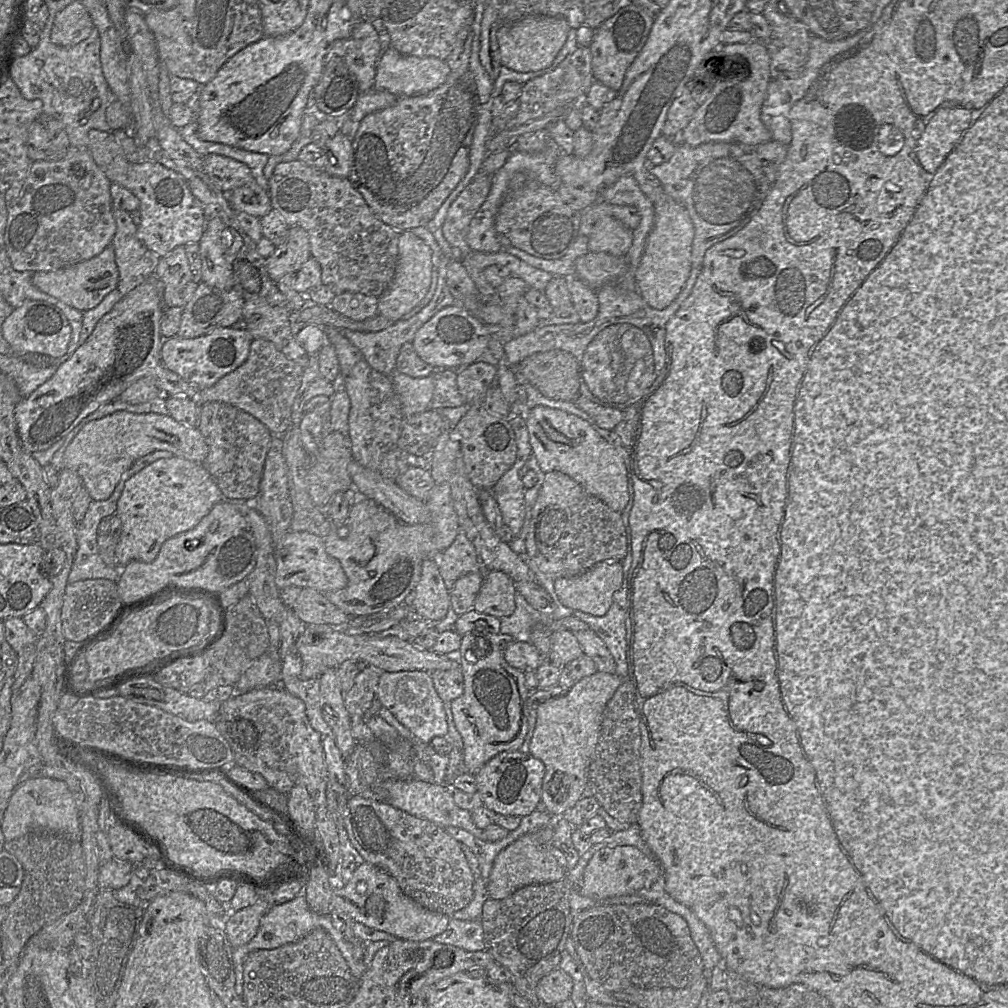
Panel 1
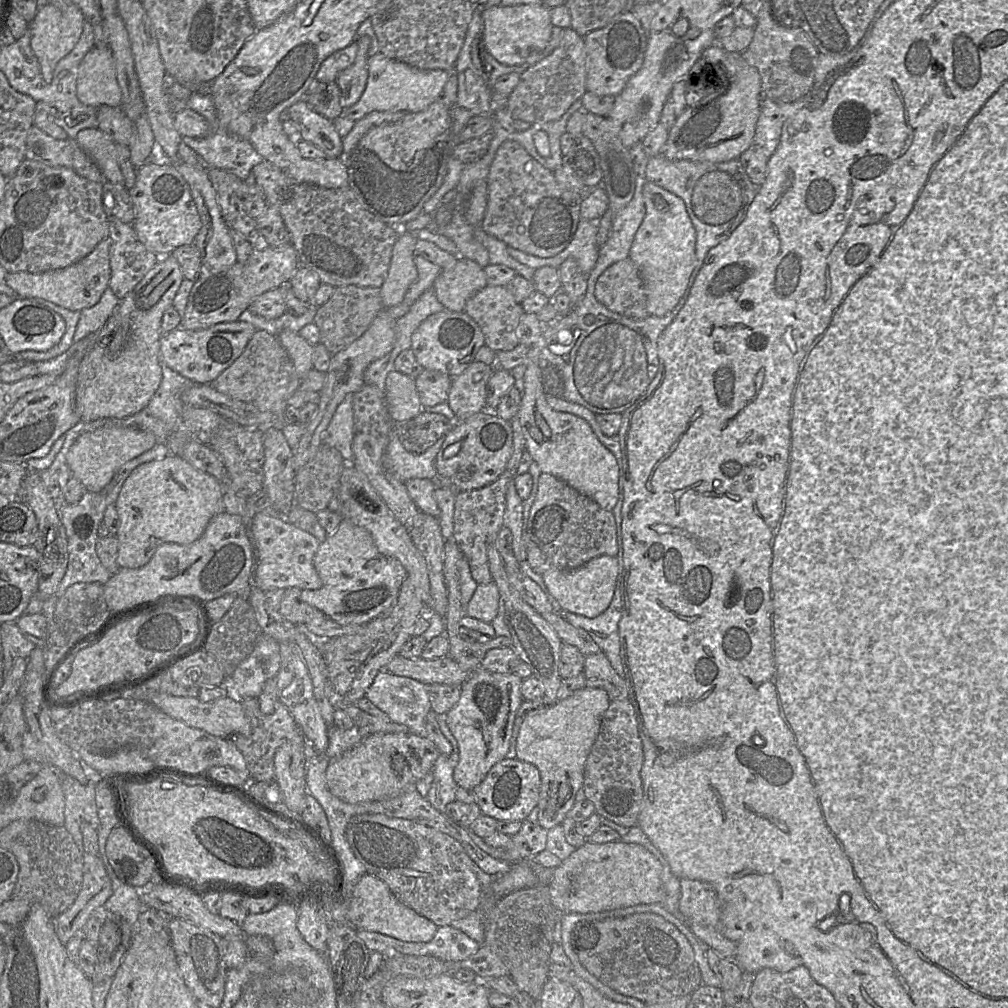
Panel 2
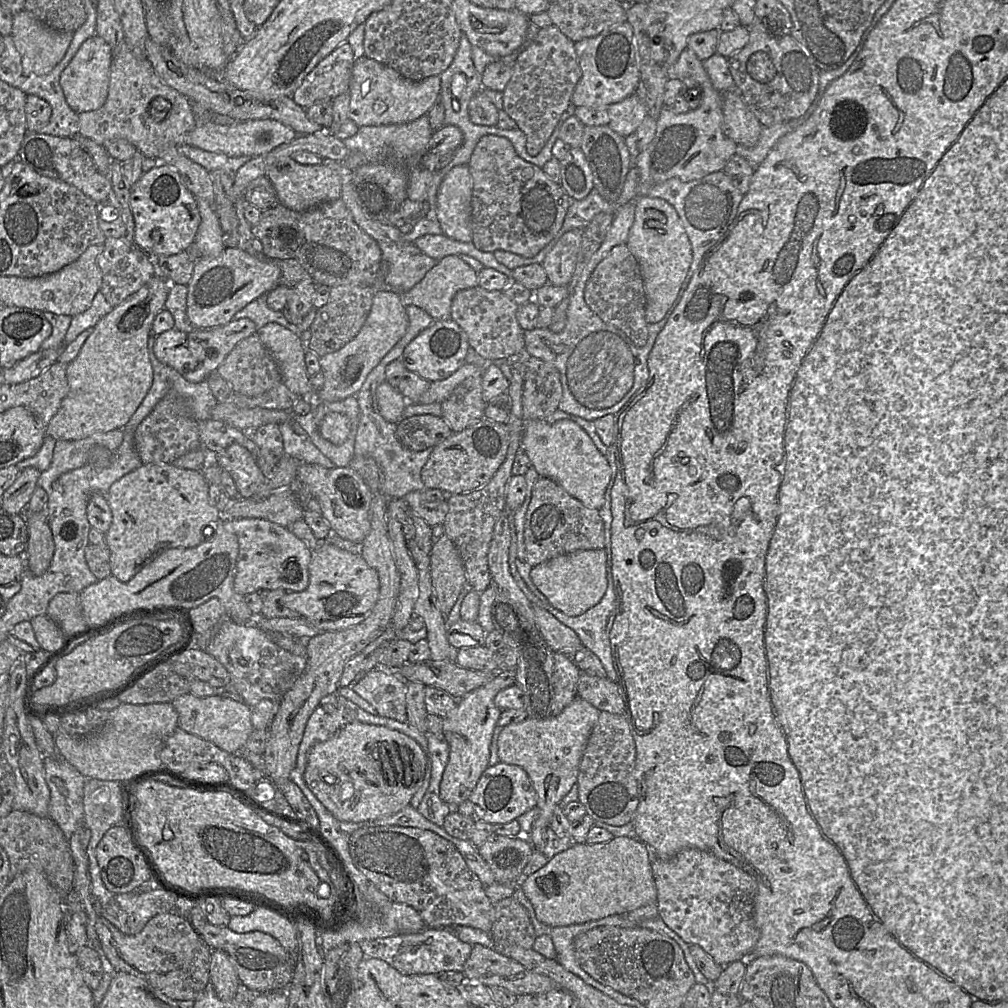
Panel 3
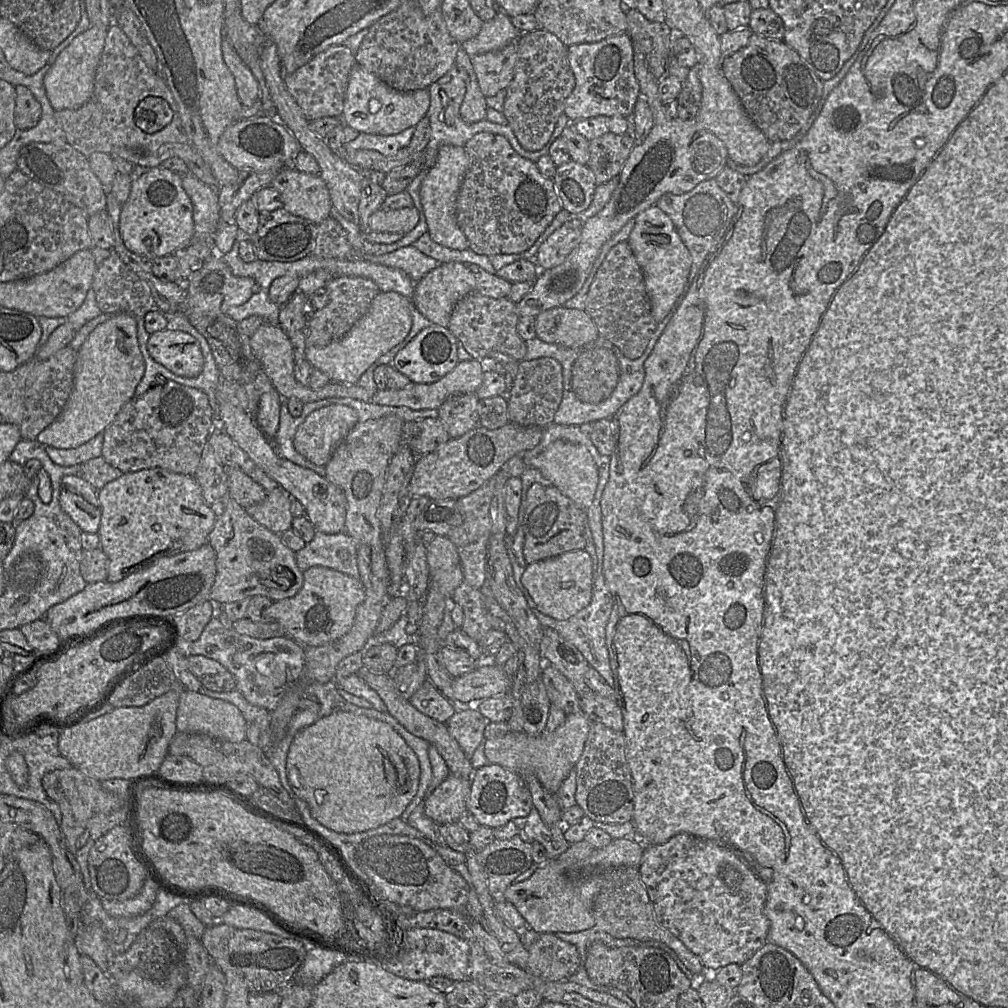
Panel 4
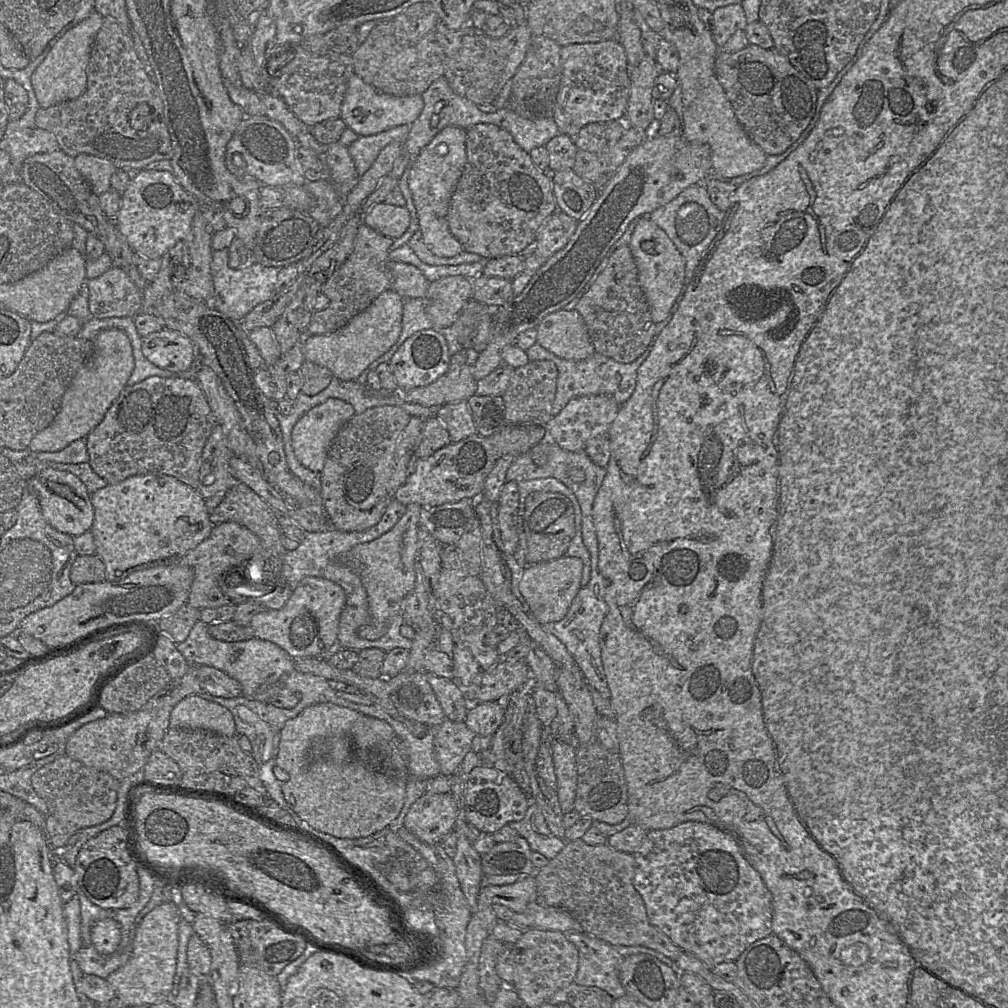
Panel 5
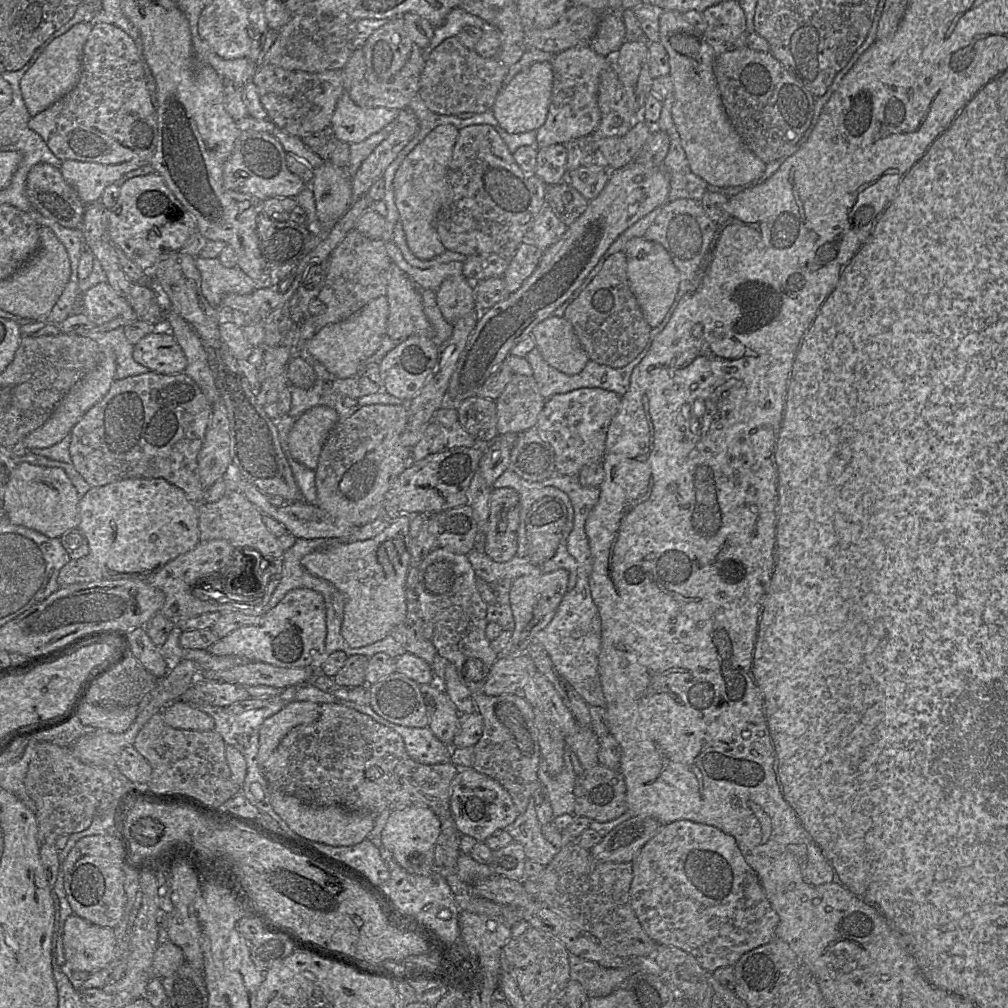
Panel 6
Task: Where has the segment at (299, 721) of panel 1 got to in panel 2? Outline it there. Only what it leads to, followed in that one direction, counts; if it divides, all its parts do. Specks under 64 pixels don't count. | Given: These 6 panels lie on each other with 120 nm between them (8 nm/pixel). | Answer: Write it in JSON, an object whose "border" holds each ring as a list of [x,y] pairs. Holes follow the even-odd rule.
{"border":[[[245,698],[241,700],[241,703],[245,715],[250,721],[251,733],[249,735],[232,733],[228,736],[228,739],[234,743],[246,761],[249,782],[274,781],[274,756],[277,749],[291,738],[302,734],[302,732],[287,707],[279,700],[277,707],[271,714],[261,712],[258,698]]]}

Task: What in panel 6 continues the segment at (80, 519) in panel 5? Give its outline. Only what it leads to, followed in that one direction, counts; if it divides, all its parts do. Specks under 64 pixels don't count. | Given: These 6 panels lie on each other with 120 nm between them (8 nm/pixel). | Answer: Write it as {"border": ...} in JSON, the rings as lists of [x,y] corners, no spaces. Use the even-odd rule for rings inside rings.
{"border":[[[20,463],[9,472],[4,490],[2,515],[12,524],[35,530],[50,538],[60,538],[78,528],[80,498],[63,469]]]}

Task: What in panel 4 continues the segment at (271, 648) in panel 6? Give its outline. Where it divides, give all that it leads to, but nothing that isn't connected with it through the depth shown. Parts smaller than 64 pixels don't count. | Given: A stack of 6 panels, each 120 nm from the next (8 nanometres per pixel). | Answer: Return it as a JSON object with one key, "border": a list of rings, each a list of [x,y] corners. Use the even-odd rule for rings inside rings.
{"border":[[[313,566],[304,571],[300,591],[291,598],[282,599],[264,612],[262,622],[278,622],[285,635],[303,646],[320,646],[345,635],[352,627],[358,606],[365,599],[365,588],[360,578],[340,571]]]}

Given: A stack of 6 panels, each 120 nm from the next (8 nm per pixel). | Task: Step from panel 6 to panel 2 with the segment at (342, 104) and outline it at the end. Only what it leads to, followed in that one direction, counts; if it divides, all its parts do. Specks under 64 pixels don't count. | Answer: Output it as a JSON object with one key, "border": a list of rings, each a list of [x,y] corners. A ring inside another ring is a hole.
{"border":[[[378,52],[368,59],[368,80],[362,96],[353,106],[345,108],[340,118],[356,122],[373,111],[424,111],[441,96],[448,78],[447,70],[419,70]]]}

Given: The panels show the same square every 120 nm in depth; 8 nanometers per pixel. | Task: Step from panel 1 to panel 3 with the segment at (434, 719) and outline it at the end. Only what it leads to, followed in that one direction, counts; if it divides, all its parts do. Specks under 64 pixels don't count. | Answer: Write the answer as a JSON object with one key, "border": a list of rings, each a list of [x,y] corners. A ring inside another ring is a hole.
{"border":[[[374,669],[352,684],[353,690],[370,703],[380,716],[408,722],[407,681],[390,669]]]}

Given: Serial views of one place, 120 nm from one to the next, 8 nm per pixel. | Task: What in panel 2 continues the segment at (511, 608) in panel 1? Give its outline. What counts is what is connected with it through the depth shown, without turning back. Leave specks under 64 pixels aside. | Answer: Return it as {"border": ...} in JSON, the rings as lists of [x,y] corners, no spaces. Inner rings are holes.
{"border":[[[495,582],[478,585],[466,607],[466,615],[490,623],[498,614],[499,598]]]}

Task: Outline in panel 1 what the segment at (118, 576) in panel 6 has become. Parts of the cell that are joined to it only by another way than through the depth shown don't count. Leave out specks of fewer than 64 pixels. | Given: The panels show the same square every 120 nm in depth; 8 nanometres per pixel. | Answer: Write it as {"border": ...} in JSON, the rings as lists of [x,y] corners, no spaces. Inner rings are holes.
{"border":[[[174,455],[148,464],[125,482],[117,501],[116,515],[122,525],[121,536],[115,550],[119,564],[125,566],[133,560],[144,563],[153,562],[167,539],[197,526],[212,507],[223,499],[220,488],[204,467],[203,462],[194,462]]]}

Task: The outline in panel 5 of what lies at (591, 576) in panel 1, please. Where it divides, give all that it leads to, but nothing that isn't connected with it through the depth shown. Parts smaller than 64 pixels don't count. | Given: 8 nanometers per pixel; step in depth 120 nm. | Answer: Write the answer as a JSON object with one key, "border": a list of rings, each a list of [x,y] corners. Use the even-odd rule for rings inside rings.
{"border":[[[565,555],[551,561],[530,564],[524,568],[518,590],[528,605],[529,614],[539,624],[563,619],[573,599],[582,588],[582,571],[583,562],[580,558]]]}

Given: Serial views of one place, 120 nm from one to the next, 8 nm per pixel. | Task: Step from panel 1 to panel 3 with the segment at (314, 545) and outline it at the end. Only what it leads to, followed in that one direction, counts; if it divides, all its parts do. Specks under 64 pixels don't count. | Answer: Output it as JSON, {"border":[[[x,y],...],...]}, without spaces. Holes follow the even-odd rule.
{"border":[[[258,518],[226,520],[224,528],[238,538],[239,553],[233,584],[235,592],[244,596],[276,589],[295,589],[295,592],[307,589],[313,550],[288,528]]]}

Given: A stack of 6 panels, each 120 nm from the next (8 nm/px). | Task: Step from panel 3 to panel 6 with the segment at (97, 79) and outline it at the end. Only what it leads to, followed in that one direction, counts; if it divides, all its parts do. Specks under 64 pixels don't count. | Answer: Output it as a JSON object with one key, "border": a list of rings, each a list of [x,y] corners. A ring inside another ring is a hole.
{"border":[[[83,21],[54,39],[25,72],[20,81],[21,95],[31,117],[50,107],[77,85],[81,74],[84,45],[94,25]]]}

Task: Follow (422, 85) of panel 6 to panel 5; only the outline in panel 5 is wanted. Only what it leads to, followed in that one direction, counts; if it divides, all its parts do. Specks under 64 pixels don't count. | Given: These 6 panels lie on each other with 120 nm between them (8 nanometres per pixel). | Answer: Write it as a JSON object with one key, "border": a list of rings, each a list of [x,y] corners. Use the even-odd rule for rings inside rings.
{"border":[[[526,24],[512,27],[500,38],[483,33],[463,36],[459,52],[447,58],[444,54],[444,75],[451,89],[476,105],[492,104],[504,84],[512,79],[525,58],[531,32]]]}

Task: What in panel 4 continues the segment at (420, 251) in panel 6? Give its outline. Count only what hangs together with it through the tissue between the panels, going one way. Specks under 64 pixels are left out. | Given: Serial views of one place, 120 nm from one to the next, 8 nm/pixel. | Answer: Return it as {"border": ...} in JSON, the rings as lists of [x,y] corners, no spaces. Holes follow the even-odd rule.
{"border":[[[443,145],[440,147],[436,163],[427,170],[420,185],[420,201],[427,223],[427,233],[431,239],[450,249],[466,250],[468,241],[457,224],[456,200],[468,167],[468,158],[464,147]]]}

